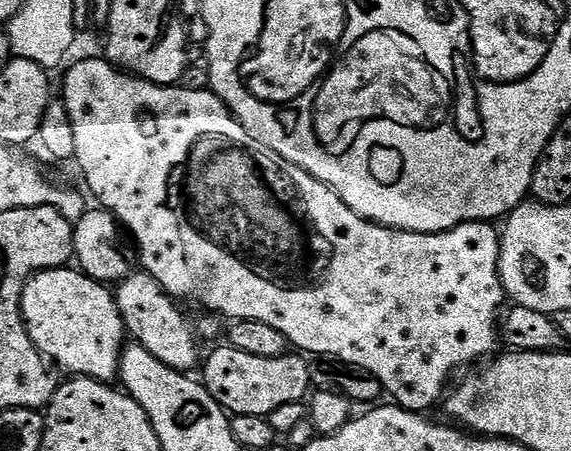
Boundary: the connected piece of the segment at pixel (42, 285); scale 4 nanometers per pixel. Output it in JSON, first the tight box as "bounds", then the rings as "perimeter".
{"bounds":[20,266,126,382],"perimeter":[[[72,266],[46,268],[24,288],[20,314],[41,356],[68,372],[64,374],[101,382],[117,379],[120,354],[126,347],[126,329],[115,295],[99,280],[91,280]]]}

